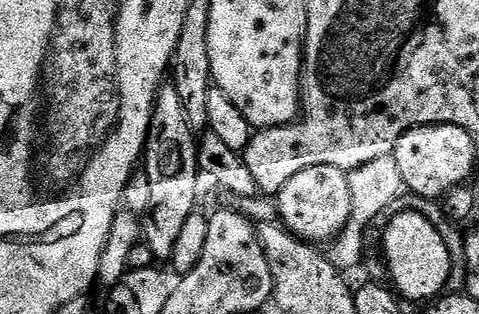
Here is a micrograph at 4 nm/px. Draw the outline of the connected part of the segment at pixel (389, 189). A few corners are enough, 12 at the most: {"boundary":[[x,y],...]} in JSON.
{"boundary":[[391,156],[350,171],[351,216],[325,252],[348,274],[369,226],[407,194]]}

